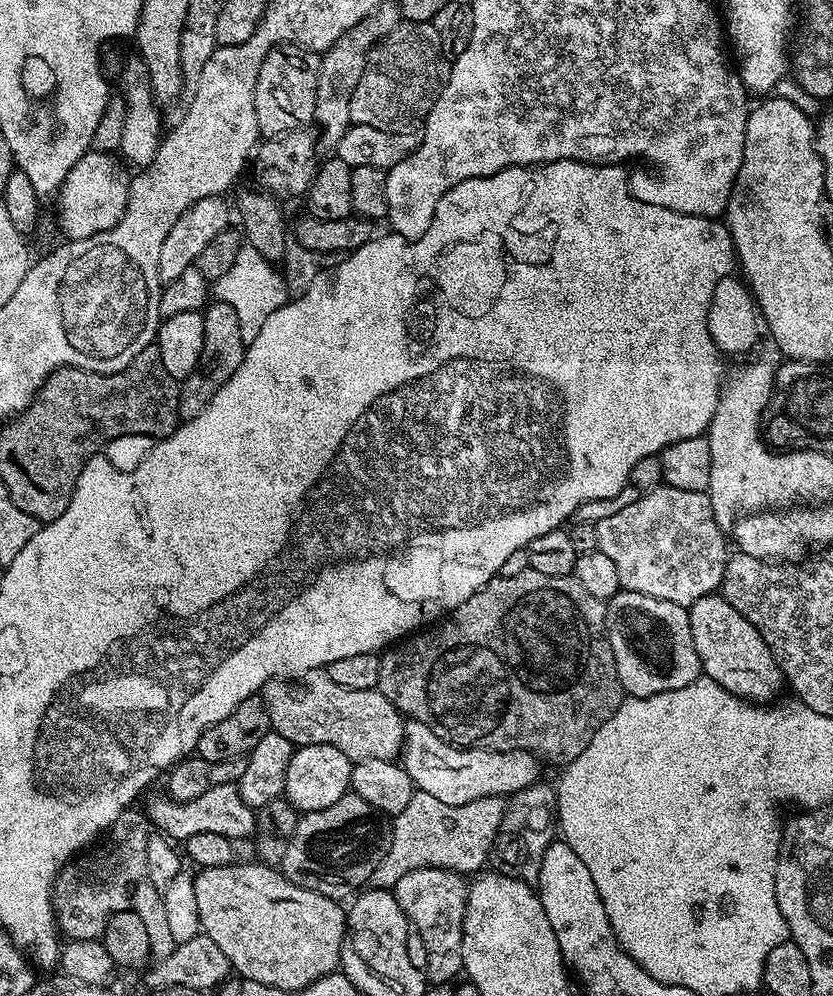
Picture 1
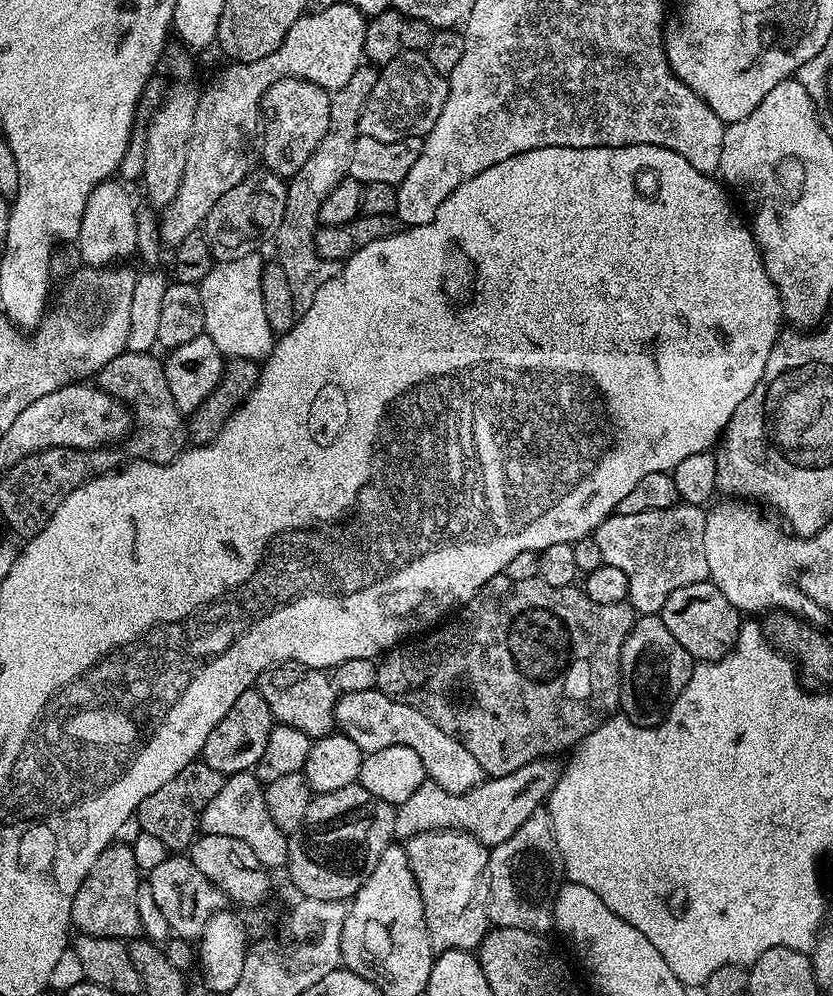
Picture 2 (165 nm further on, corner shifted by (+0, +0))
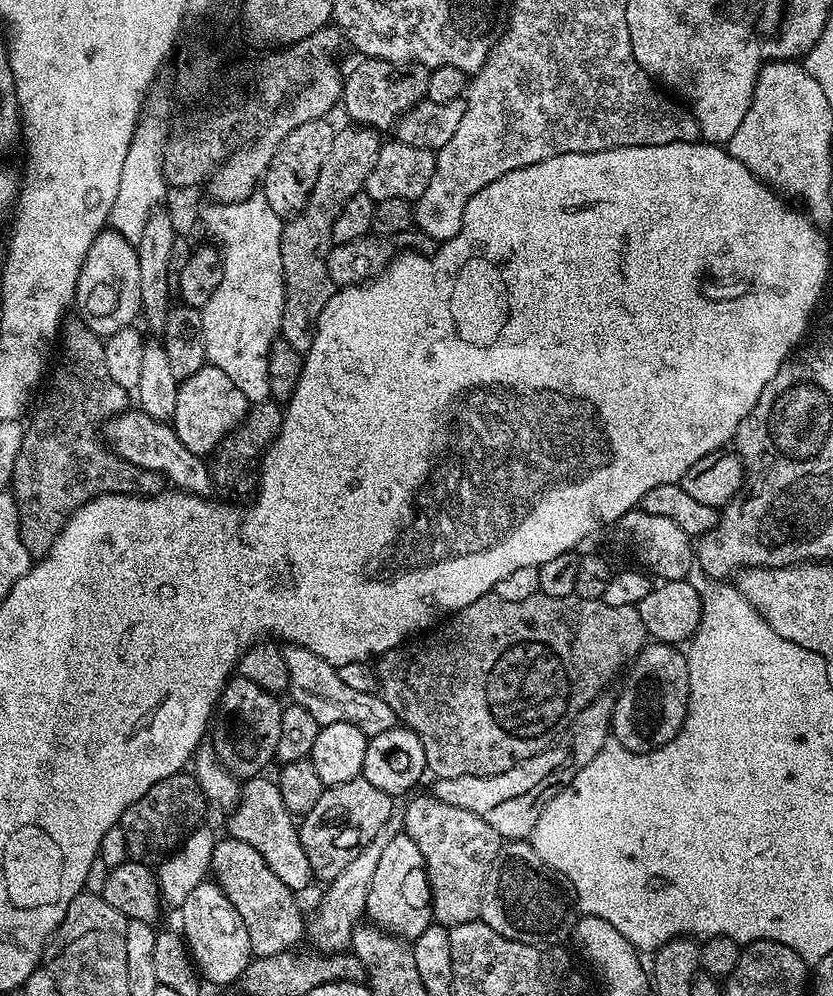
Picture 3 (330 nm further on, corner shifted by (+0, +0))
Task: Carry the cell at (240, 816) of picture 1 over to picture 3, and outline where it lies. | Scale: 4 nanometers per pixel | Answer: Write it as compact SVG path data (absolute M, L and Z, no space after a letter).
M261 774L243 781L240 800L236 803L236 807L231 809L229 815L232 817L228 820L227 835L233 840L241 840L250 846L254 846L254 850L258 850L258 854L262 854L262 858L266 858L266 866L270 866L270 870L274 870L274 874L278 874L278 879L291 892L296 893L305 889L307 884L313 883L314 877L310 870L310 858L306 858L306 850L302 850L297 821L292 812L286 810L286 802L282 802L279 783L275 779L267 780L266 777L267 775Z

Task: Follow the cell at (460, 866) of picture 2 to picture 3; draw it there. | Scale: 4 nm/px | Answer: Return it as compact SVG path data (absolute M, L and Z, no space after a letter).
M431 794L415 796L402 809L404 832L414 838L418 850L422 850L432 891L435 923L451 926L475 920L480 915L484 881L500 852L502 838L490 830L478 814L470 814L470 810L462 810L462 806L452 806Z

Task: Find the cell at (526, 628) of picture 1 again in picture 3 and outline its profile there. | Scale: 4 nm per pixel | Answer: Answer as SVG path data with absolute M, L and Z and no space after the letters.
M489 594L470 602L470 606L461 608L459 612L449 615L443 623L433 627L425 636L428 637L420 645L412 644L416 642L405 642L398 648L392 648L388 652L384 652L375 661L374 667L378 695L387 702L390 710L394 710L397 721L403 727L411 728L413 732L418 734L418 738L422 742L422 750L426 750L427 771L431 775L433 772L433 777L436 778L458 778L462 774L497 776L506 770L510 770L515 764L521 764L523 760L529 760L534 754L538 754L543 748L553 743L560 733L567 728L568 723L583 708L588 707L591 700L601 695L607 689L604 687L616 675L619 677L625 671L626 666L631 665L636 655L644 649L646 643L646 633L639 607L606 606L604 599L583 600L575 594L566 598L550 598L543 594L537 594L524 599L522 602L506 602L506 598L498 598L494 594Z

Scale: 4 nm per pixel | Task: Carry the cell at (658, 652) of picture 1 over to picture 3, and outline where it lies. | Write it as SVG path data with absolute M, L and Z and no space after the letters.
M645 643L623 680L624 685L618 691L612 711L611 735L615 743L621 744L626 750L653 752L678 734L686 718L690 694L687 655L679 647L670 644Z

